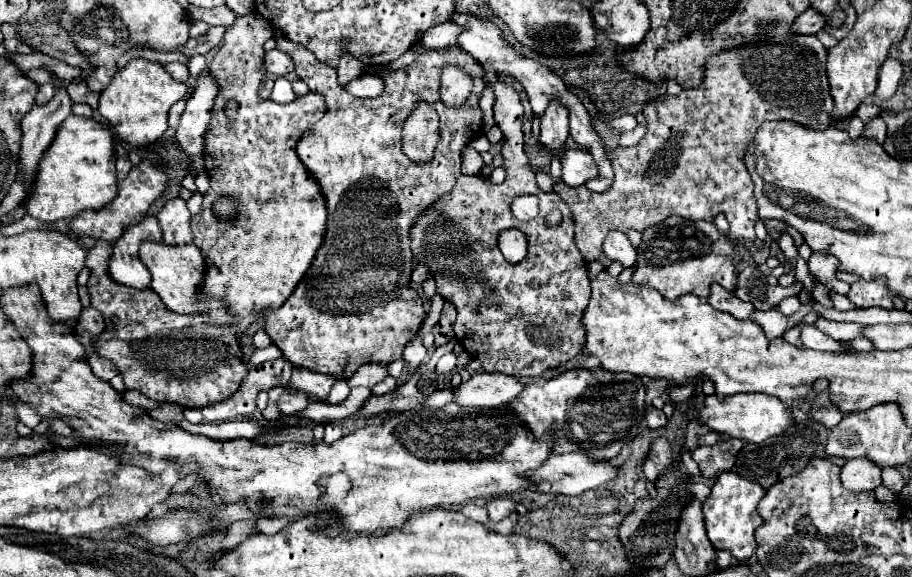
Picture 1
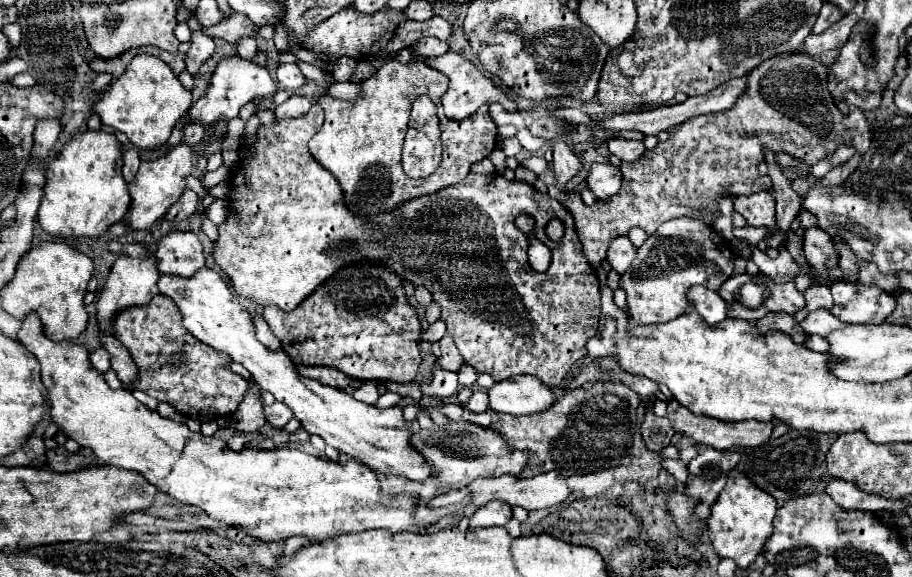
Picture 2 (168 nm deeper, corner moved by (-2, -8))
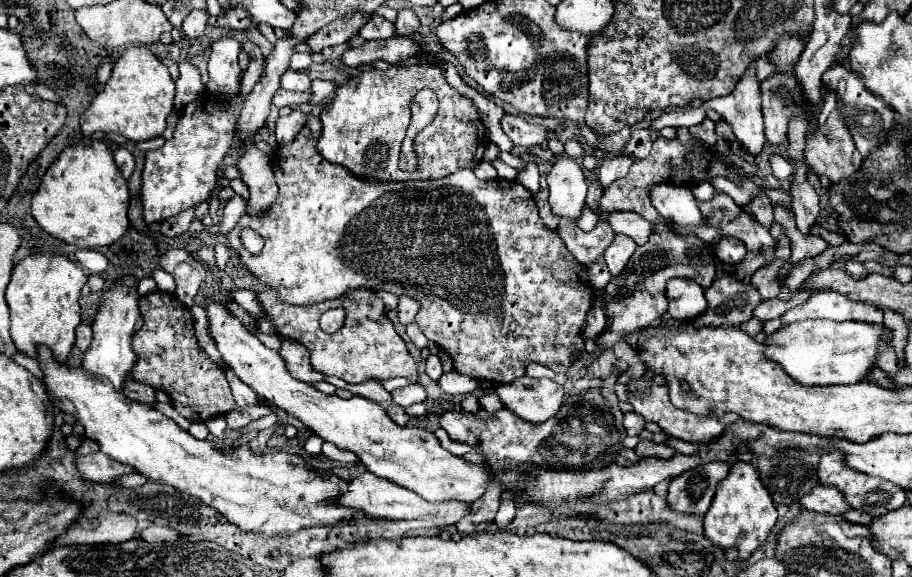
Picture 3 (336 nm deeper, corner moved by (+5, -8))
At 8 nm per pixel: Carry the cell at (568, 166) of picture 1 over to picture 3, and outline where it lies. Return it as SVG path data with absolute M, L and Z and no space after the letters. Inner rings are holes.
M616 156L616 158L606 158L600 168L598 168L598 182L602 188L608 188L608 184L612 184L614 180L626 176L628 168L632 166L632 158L628 156Z

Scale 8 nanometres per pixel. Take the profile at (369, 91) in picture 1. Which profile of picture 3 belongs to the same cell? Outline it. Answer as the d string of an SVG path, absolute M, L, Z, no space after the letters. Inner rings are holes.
M278 90L272 98L274 106L296 106L296 104L304 104L310 102L312 98L312 90L310 92L288 92L288 90Z

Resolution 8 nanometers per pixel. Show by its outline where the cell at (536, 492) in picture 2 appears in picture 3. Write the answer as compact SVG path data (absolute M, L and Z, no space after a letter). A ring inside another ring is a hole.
M364 472L362 476L348 482L346 494L340 500L344 506L362 510L368 518L404 518L404 520L424 520L432 526L444 528L456 524L460 518L470 514L470 504L462 504L460 500L446 500L446 502L428 502L422 500L418 494L410 492L408 488L402 488L394 482L382 480L378 476L372 476L370 472Z

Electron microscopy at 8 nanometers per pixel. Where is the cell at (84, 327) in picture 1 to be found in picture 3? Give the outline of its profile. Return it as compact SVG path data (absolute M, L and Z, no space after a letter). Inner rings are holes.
M126 380L124 382L124 394L130 400L136 400L136 402L142 402L142 404L148 404L148 406L152 406L156 402L154 388L150 388L142 382L136 382L136 380Z

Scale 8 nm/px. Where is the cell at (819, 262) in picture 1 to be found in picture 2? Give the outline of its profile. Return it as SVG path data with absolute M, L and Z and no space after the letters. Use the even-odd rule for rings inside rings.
M811 226L805 228L805 236L803 236L803 250L805 250L805 258L807 262L819 272L819 276L827 278L831 268L839 266L839 254L835 252L835 246L829 238L829 234L825 234L821 228Z

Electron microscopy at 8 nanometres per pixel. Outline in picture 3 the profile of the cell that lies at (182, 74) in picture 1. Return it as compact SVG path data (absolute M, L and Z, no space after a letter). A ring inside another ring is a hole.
M188 62L180 64L180 78L176 80L174 108L182 110L188 102L202 96L202 92L204 92L204 84L200 82L200 72Z

